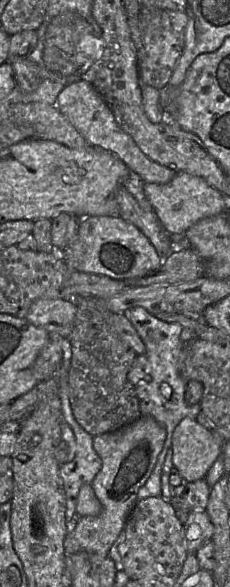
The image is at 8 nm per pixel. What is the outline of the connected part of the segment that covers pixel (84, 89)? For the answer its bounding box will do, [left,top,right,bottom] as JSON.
[56,80,174,184]

